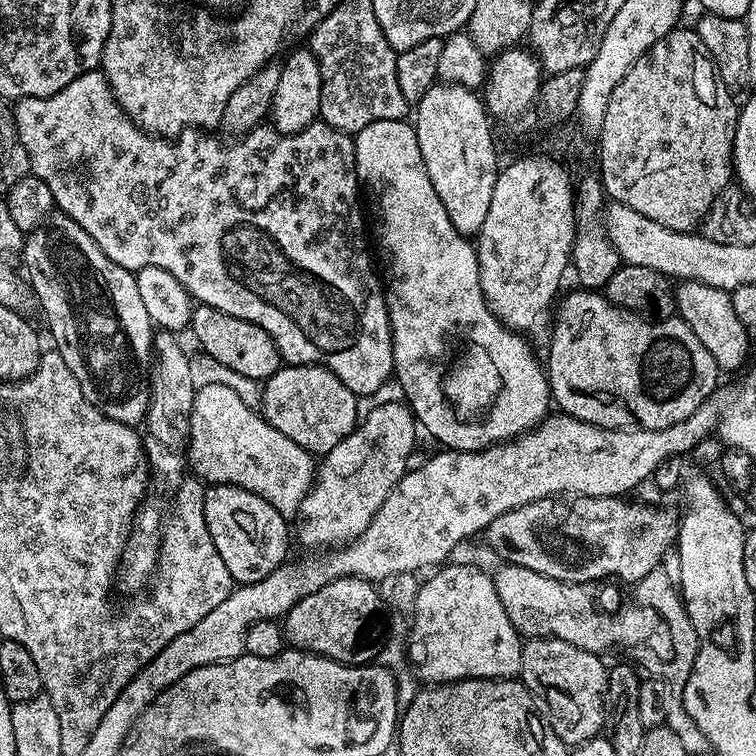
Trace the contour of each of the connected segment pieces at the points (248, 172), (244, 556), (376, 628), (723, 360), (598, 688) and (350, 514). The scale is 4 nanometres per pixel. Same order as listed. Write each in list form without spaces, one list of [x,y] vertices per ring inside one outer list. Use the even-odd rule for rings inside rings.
[[[93,70],[82,74],[78,78],[74,78],[74,82],[70,82],[70,86],[66,86],[62,90],[58,90],[58,94],[47,96],[46,98],[22,98],[15,101],[14,115],[16,118],[16,129],[18,130],[18,138],[22,142],[22,146],[26,146],[26,154],[28,155],[28,167],[31,175],[36,176],[42,182],[46,182],[46,186],[50,186],[50,194],[52,195],[53,205],[63,215],[70,217],[74,222],[78,222],[78,226],[82,226],[82,230],[86,230],[86,234],[90,234],[90,238],[94,238],[94,242],[98,246],[98,250],[102,250],[102,254],[106,254],[106,258],[110,258],[110,262],[118,262],[118,266],[122,266],[130,273],[136,273],[146,266],[158,266],[162,270],[166,270],[170,274],[174,274],[174,278],[178,278],[178,282],[182,282],[182,286],[188,291],[189,296],[193,301],[205,304],[206,306],[214,306],[215,308],[224,308],[224,286],[220,279],[216,278],[220,272],[224,276],[241,276],[244,279],[244,284],[256,296],[261,296],[266,303],[272,308],[277,308],[282,315],[288,320],[293,320],[302,331],[308,335],[308,340],[314,347],[320,351],[319,359],[322,361],[324,367],[328,368],[334,375],[336,375],[344,385],[346,385],[356,397],[361,397],[368,394],[373,394],[383,383],[393,379],[394,369],[392,363],[394,362],[394,354],[392,353],[392,331],[390,330],[390,318],[388,317],[388,303],[384,301],[384,294],[386,291],[385,285],[376,277],[376,268],[372,265],[372,256],[368,253],[368,240],[364,237],[364,216],[360,213],[360,200],[362,204],[362,189],[359,180],[356,179],[356,159],[354,158],[354,150],[356,149],[356,141],[349,133],[338,130],[334,126],[323,122],[317,122],[306,126],[300,132],[279,132],[277,128],[271,126],[261,126],[252,129],[251,132],[245,132],[233,144],[223,144],[218,137],[212,136],[211,131],[201,130],[199,128],[185,128],[179,136],[172,138],[165,138],[157,136],[151,132],[144,131],[143,128],[138,127],[132,119],[124,113],[122,106],[114,98],[114,94],[108,85],[108,79],[104,77],[104,73],[99,70]]]
[[[213,484],[204,489],[204,514],[206,530],[210,530],[210,538],[214,538],[214,546],[218,554],[222,554],[222,562],[226,562],[226,570],[230,570],[233,581],[237,585],[262,582],[269,574],[289,559],[288,556],[288,524],[289,521],[266,498],[254,494],[250,490],[242,490],[233,484]]]
[[[361,576],[338,578],[322,590],[314,590],[298,601],[288,615],[283,617],[282,627],[293,649],[314,652],[339,664],[368,666],[382,651],[380,639],[384,636],[384,600],[379,587]]]
[[[681,280],[675,285],[676,312],[679,319],[694,330],[698,342],[710,350],[710,358],[714,358],[717,369],[721,373],[732,372],[744,364],[748,356],[748,334],[750,328],[739,320],[731,306],[730,292],[723,292],[720,288],[706,286],[697,280]]]
[[[533,636],[523,641],[520,649],[519,679],[523,680],[533,697],[542,701],[547,723],[565,746],[595,740],[601,735],[600,727],[603,724],[605,727],[604,695],[608,668],[600,660],[603,659],[597,653],[587,652],[553,636]]]
[[[392,401],[366,414],[334,450],[323,453],[312,489],[300,504],[300,540],[308,550],[338,548],[357,540],[410,467],[418,425],[407,403]]]

